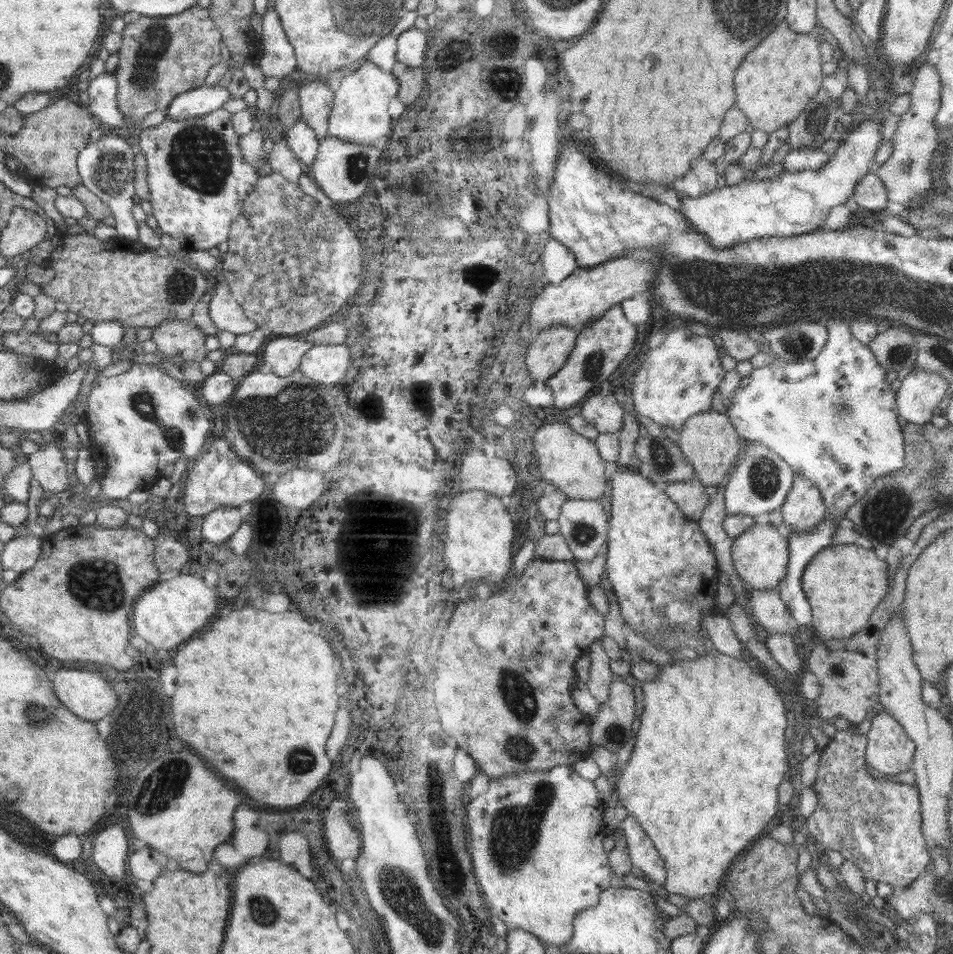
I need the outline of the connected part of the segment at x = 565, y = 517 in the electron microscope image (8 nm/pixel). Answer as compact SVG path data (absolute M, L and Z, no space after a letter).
M567 499L557 521L576 559L592 560L607 542L608 516L598 500Z

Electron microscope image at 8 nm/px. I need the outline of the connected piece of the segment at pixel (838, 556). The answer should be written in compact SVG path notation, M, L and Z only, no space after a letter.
M854 543L830 544L806 565L802 588L811 606L811 625L819 641L848 638L868 622L877 602L889 591L888 563L876 556L873 549Z

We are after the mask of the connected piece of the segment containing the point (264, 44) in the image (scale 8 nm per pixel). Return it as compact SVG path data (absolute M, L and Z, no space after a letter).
M274 10L263 15L262 35L259 40L262 55L258 66L264 76L275 76L279 80L289 78L297 69L295 50Z

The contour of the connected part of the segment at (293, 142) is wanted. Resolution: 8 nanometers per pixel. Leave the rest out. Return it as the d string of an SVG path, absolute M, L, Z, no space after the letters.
M300 120L289 129L283 129L281 136L308 170L318 154L320 142L312 127Z

